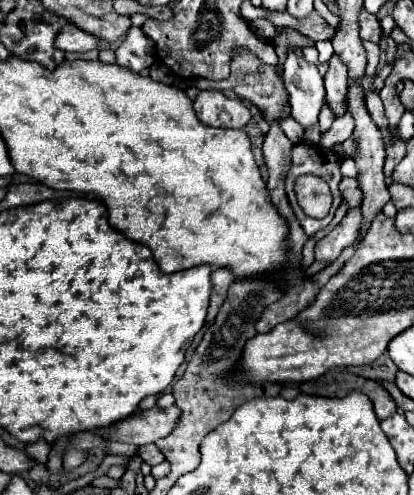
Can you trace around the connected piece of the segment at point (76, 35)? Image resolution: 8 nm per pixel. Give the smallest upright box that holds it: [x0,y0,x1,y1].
[55,24,99,52]

